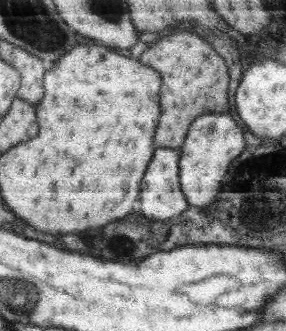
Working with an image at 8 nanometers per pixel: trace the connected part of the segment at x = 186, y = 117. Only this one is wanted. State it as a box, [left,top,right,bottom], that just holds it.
[138,27,229,149]

